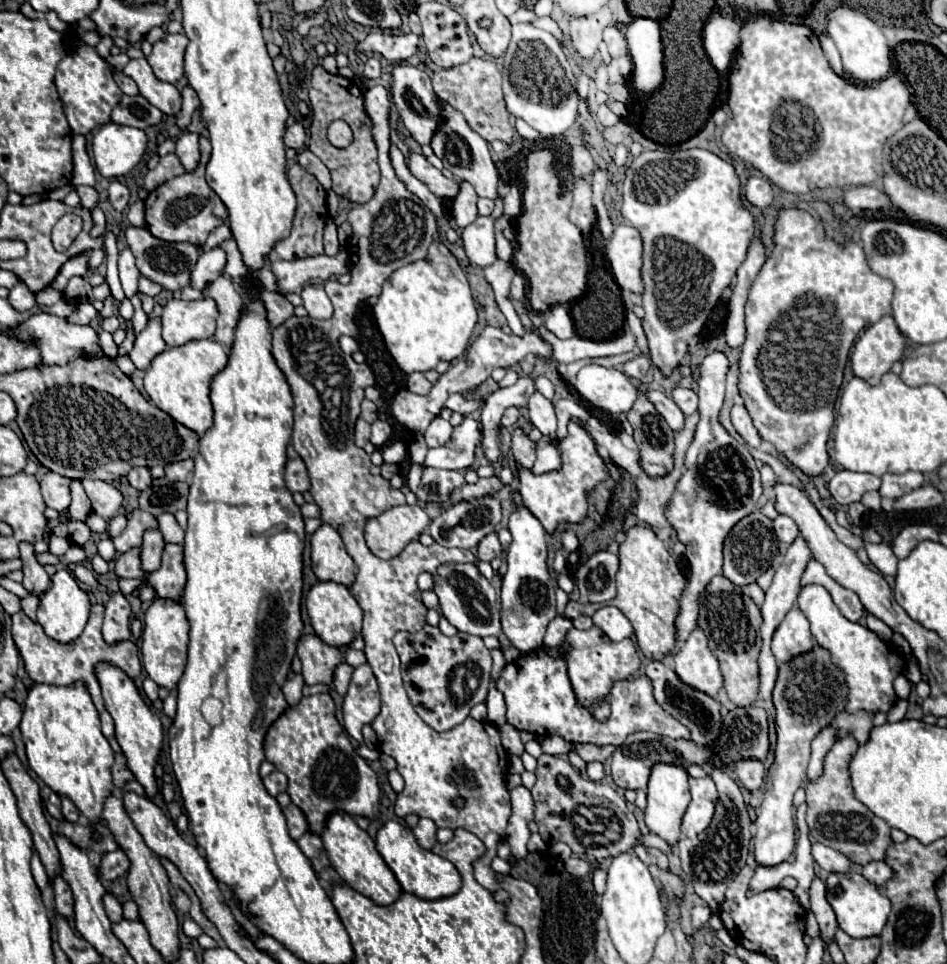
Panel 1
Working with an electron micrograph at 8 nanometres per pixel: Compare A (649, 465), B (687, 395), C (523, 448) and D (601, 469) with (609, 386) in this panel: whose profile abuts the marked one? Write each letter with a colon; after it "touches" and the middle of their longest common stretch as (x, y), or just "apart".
A: touches (634, 402)
B: apart
C: apart
D: apart

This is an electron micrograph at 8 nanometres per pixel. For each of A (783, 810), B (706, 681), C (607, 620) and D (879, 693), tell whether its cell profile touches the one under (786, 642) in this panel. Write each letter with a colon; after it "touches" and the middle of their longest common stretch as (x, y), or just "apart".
A: touches (798, 655)
B: apart
C: apart
D: touches (809, 623)

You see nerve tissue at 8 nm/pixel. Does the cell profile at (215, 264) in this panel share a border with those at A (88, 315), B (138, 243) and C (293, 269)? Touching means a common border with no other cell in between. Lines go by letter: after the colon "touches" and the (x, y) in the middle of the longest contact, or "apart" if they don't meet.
A: apart
B: touches (193, 268)
C: apart

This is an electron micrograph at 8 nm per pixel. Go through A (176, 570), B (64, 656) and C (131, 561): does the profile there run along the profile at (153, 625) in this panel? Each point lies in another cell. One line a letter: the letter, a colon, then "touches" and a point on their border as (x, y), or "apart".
A: touches (169, 597)
B: touches (139, 657)
C: apart

